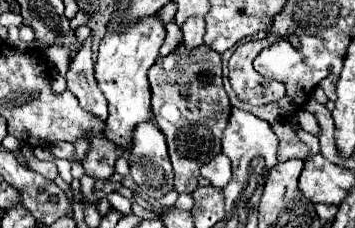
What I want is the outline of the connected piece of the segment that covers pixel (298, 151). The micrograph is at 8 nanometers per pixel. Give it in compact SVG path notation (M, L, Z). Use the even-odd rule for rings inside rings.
M273 123L273 131L279 137L279 153L277 159L279 161L287 161L287 159L305 159L307 157L307 145L303 141L297 139L297 135L293 133L293 127L289 123Z

